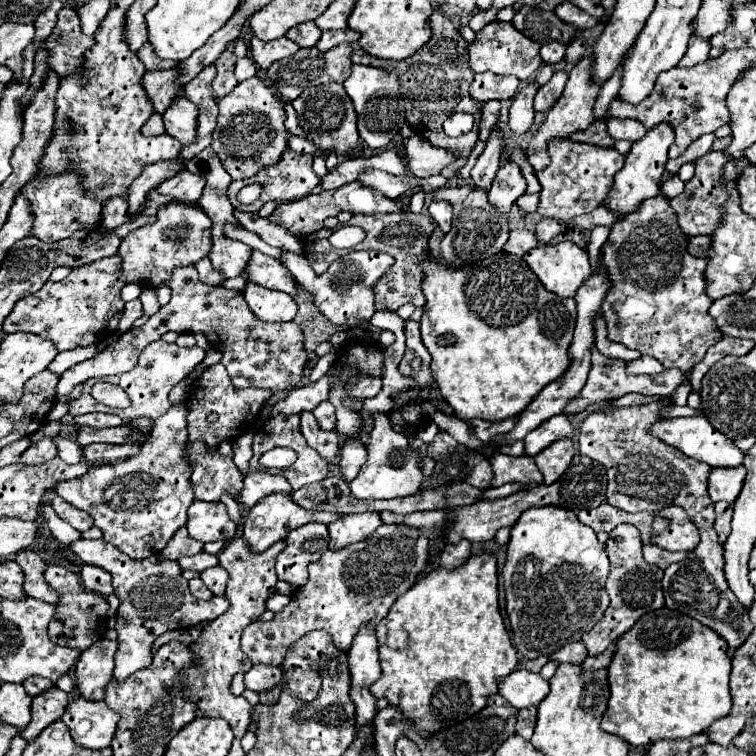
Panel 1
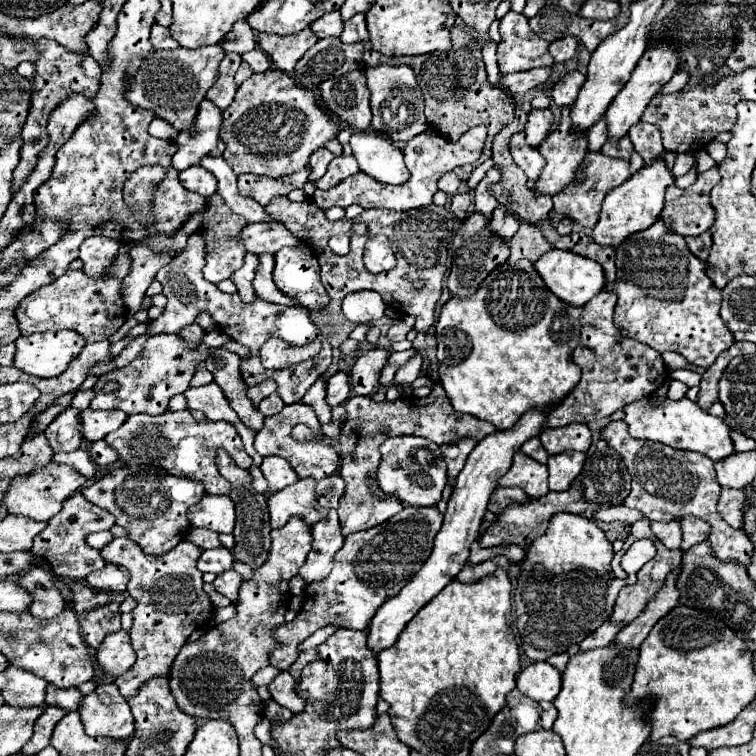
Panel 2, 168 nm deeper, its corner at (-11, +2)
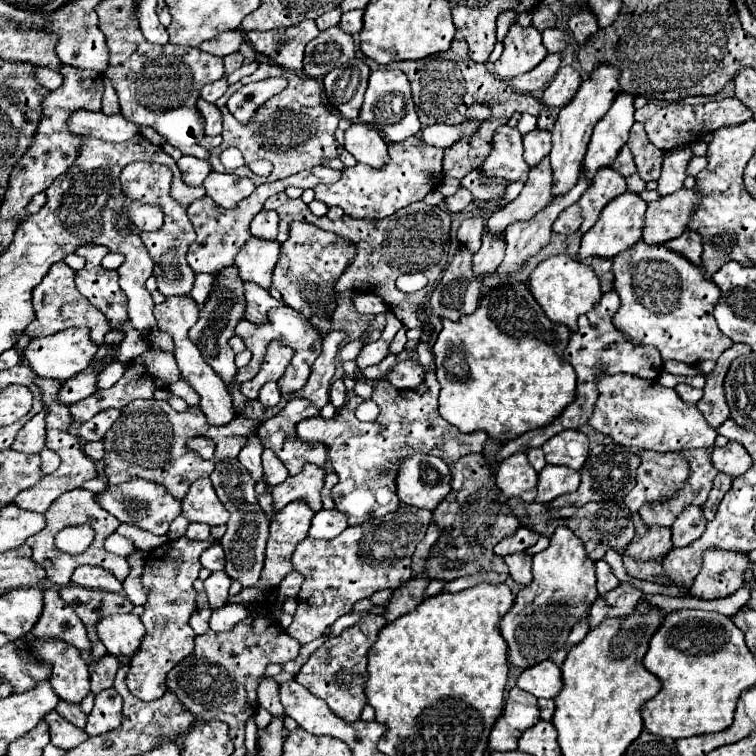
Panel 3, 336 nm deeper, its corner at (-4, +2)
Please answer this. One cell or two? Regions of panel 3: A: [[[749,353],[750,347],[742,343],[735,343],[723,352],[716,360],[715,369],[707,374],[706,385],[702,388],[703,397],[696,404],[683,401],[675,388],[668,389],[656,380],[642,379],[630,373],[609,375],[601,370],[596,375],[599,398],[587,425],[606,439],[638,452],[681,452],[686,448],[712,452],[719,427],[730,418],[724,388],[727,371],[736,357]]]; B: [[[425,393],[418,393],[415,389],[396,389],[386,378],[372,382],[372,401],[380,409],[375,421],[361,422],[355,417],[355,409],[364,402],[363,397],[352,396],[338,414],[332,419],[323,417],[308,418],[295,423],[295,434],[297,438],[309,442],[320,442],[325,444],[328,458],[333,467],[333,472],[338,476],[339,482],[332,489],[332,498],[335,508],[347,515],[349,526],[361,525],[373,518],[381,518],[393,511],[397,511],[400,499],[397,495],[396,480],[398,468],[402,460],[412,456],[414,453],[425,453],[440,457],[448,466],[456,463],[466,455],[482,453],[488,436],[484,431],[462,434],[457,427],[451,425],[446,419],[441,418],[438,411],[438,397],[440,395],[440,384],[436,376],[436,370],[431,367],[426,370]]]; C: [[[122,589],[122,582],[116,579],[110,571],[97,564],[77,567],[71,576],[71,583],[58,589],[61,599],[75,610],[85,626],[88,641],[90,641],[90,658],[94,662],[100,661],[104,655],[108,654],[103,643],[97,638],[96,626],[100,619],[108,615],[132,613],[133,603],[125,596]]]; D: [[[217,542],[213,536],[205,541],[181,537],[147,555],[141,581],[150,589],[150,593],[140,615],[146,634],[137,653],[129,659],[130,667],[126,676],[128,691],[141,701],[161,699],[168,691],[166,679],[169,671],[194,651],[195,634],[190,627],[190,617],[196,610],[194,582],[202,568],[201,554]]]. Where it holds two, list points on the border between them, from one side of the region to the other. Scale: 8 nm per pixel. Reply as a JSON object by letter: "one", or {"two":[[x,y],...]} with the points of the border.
{"A":{"two":[[696,404],[695,406],[699,413],[717,431]]},"B":"one","C":{"two":[[71,583],[86,588],[121,592]]},"D":"one"}

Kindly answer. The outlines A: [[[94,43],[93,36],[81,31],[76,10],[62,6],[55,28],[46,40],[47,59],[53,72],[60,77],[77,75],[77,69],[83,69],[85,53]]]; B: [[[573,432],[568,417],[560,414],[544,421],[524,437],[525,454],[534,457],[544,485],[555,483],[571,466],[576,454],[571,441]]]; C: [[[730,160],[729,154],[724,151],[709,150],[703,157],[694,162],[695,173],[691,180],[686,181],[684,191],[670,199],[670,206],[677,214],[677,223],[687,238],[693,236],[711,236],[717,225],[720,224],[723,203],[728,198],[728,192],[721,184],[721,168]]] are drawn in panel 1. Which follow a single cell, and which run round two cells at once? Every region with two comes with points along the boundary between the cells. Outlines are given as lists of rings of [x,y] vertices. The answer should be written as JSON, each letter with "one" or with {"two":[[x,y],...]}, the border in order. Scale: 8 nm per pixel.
{"A":"one","B":{"two":[[570,439],[561,438],[555,440],[543,448],[534,458]]},"C":"one"}

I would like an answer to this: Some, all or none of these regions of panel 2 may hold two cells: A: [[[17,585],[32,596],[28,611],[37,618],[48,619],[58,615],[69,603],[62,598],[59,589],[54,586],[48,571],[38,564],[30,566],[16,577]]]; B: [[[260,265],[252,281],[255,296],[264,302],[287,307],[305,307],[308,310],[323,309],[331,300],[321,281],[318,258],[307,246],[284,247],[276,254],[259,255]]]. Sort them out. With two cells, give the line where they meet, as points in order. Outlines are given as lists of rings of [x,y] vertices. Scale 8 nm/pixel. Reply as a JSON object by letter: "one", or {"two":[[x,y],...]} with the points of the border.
{"A":"one","B":{"two":[[274,254],[273,282],[283,292],[303,305]]}}

